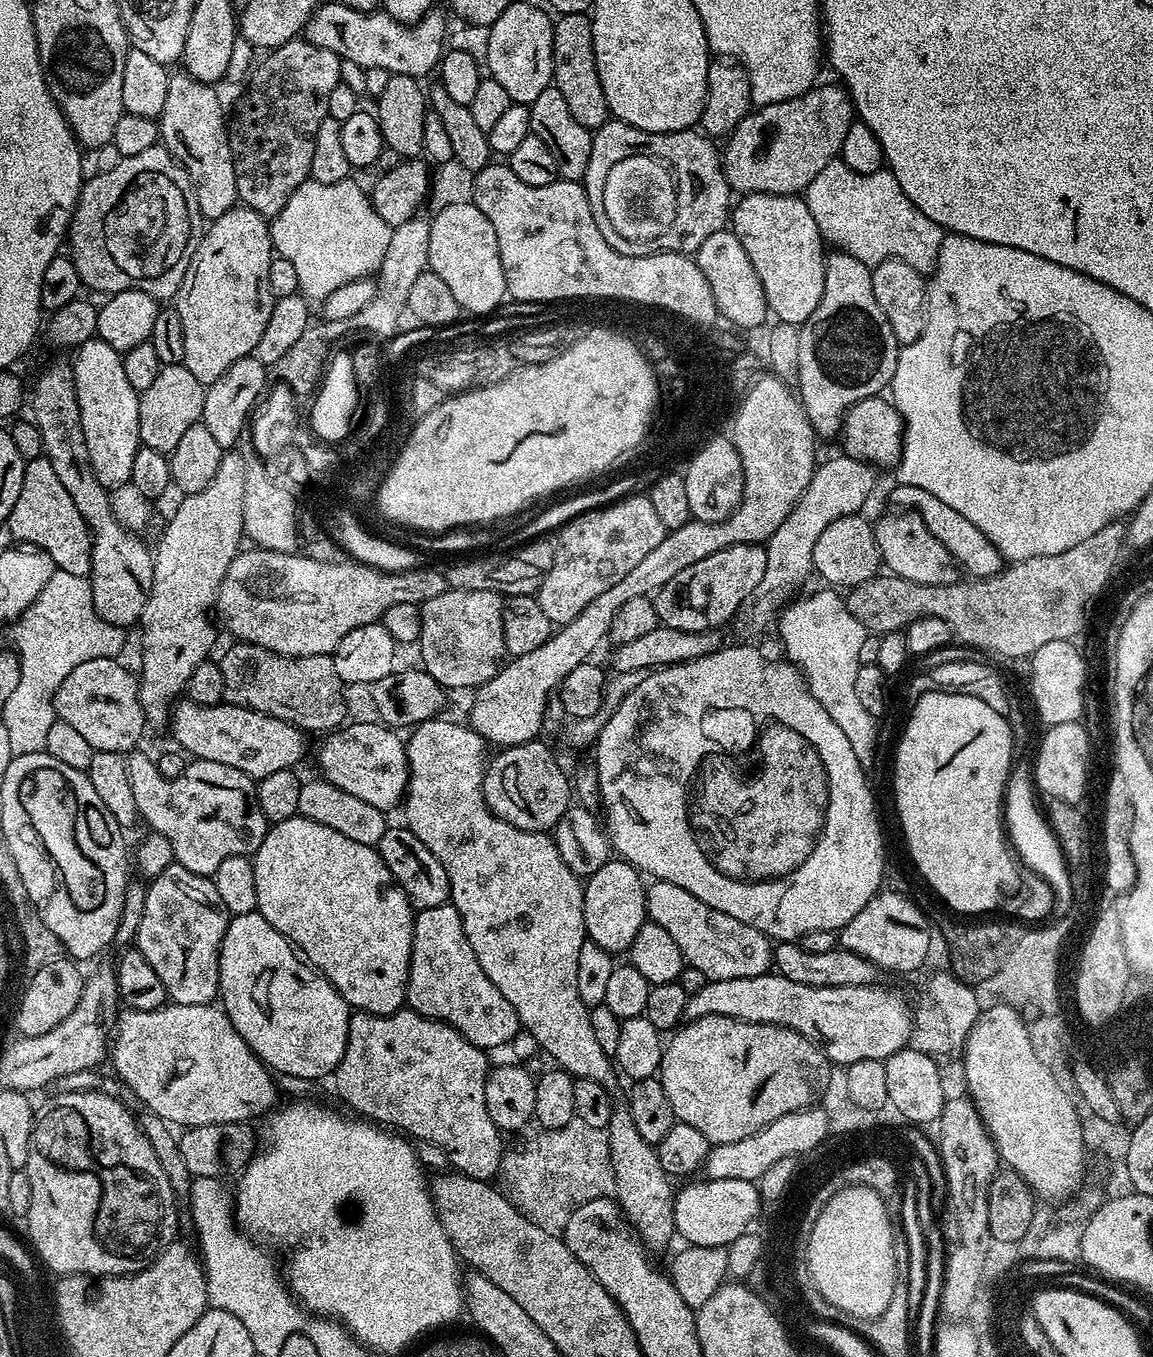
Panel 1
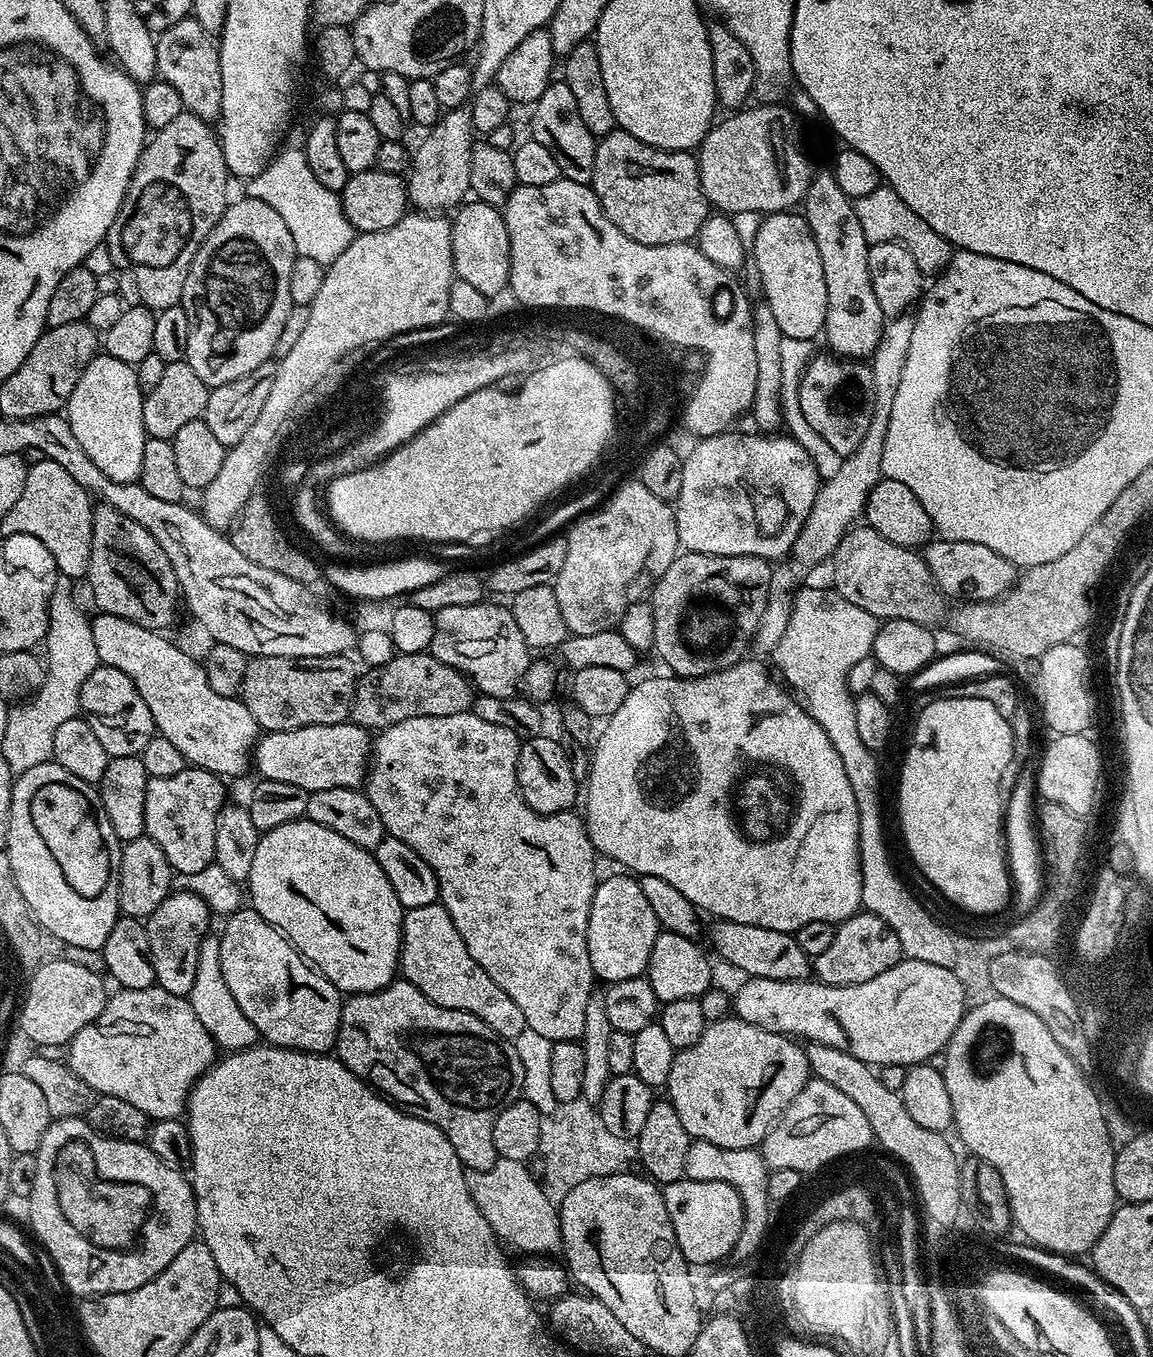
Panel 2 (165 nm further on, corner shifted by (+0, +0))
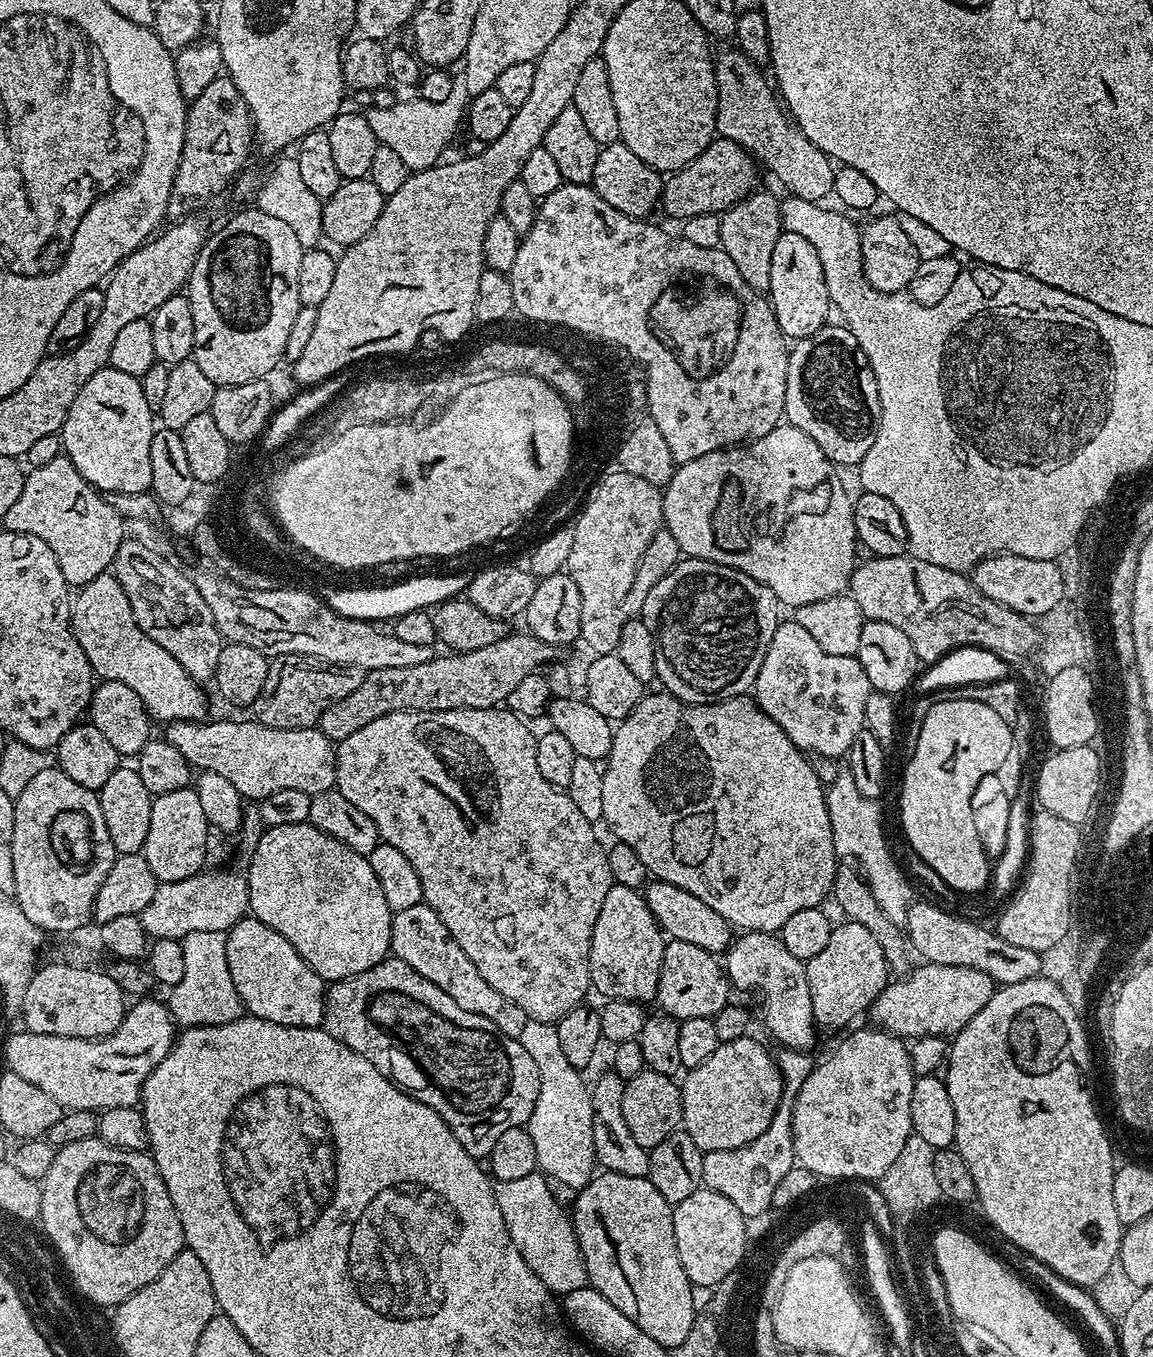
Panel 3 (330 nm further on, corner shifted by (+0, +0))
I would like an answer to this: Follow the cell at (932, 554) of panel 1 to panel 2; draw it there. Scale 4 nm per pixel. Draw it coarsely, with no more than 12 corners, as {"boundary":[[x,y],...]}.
{"boundary":[[933,538],[922,555],[936,587],[993,600],[1017,565],[978,542]]}

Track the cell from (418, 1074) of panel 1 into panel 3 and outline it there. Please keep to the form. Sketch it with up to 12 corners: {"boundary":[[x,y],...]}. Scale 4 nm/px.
{"boundary":[[386,958],[331,981],[322,1027],[471,1156],[525,1127],[519,1040]]}

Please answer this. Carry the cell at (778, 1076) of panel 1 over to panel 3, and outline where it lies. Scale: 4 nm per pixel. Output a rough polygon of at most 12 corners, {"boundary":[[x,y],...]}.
{"boundary":[[749,1034],[679,1081],[682,1128],[701,1152],[746,1146],[784,1093]]}

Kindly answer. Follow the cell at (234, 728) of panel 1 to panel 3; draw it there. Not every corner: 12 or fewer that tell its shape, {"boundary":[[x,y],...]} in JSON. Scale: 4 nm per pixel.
{"boundary":[[105,574],[79,585],[72,633],[101,681],[149,717],[190,720],[201,685],[136,624]]}

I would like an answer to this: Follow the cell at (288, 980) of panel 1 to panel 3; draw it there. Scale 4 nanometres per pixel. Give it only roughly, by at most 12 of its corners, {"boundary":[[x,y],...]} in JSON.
{"boundary":[[266,922],[227,931],[247,1015],[318,1028],[325,981]]}

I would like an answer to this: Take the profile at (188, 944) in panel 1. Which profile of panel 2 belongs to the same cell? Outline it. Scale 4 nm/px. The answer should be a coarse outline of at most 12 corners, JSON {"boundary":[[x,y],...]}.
{"boundary":[[173,890],[146,918],[156,984],[187,997],[210,911]]}

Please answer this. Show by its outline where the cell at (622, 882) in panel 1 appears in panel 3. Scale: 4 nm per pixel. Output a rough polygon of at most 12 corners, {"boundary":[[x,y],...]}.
{"boundary":[[613,884],[588,955],[591,987],[655,1001],[666,937],[643,895]]}

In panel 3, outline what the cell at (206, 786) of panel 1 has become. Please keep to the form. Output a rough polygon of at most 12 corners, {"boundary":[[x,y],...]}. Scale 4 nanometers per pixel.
{"boundary":[[195,787],[155,797],[142,855],[159,883],[202,871]]}

